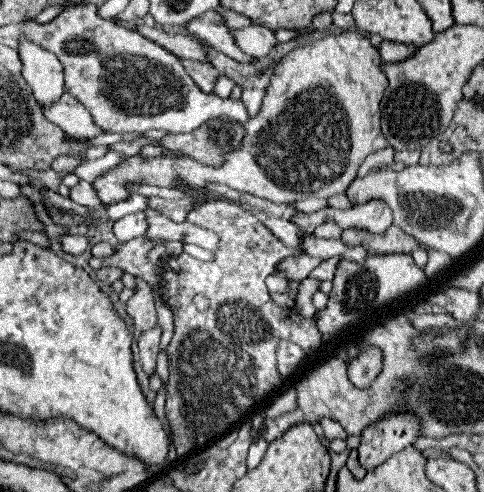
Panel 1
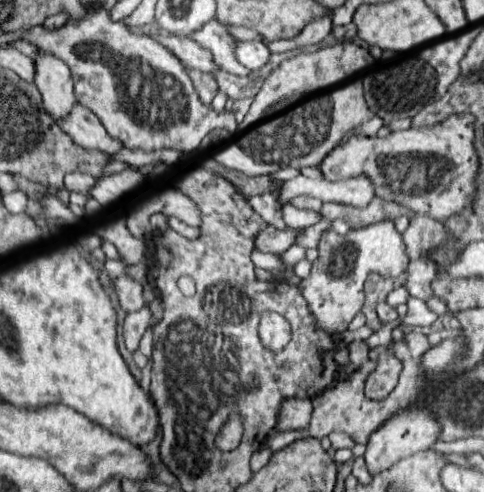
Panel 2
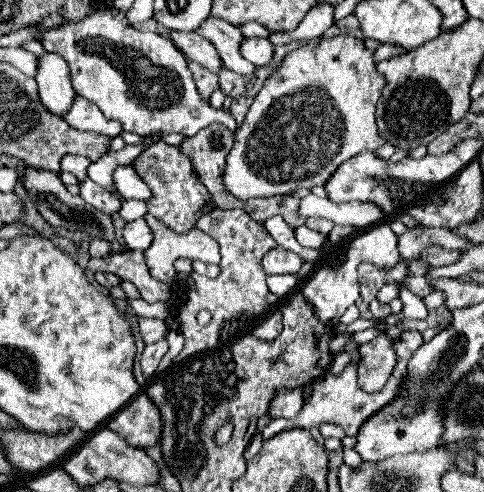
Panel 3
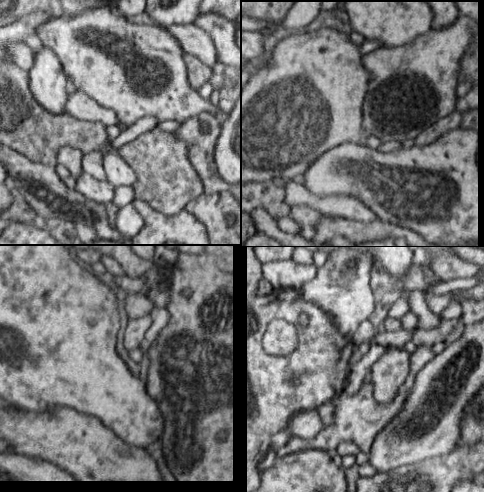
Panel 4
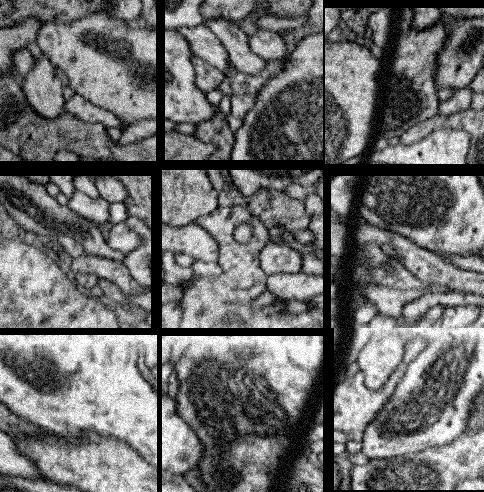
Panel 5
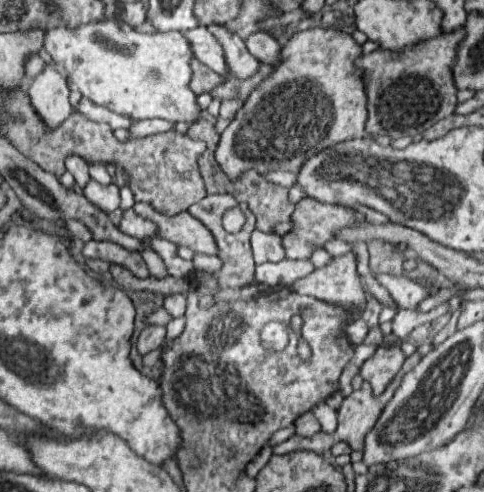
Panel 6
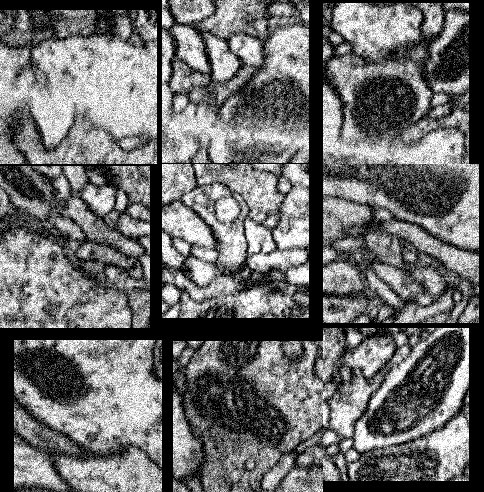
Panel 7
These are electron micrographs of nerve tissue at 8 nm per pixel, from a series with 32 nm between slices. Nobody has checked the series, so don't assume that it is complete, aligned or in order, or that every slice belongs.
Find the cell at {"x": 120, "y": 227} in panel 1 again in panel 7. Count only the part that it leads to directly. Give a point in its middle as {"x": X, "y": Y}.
{"x": 128, "y": 227}

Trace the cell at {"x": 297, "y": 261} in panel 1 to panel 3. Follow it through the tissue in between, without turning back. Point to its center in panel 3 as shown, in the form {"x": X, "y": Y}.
{"x": 279, "y": 262}

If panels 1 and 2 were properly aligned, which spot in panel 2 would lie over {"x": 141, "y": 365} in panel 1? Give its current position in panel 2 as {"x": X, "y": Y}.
{"x": 126, "y": 347}

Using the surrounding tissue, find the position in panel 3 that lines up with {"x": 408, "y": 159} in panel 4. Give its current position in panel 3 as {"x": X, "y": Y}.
{"x": 422, "y": 167}

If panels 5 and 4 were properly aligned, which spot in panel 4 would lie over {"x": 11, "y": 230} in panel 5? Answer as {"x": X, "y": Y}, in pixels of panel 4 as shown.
{"x": 22, "y": 214}

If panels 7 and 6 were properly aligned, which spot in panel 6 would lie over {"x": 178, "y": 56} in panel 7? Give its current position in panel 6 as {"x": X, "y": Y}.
{"x": 199, "y": 58}

